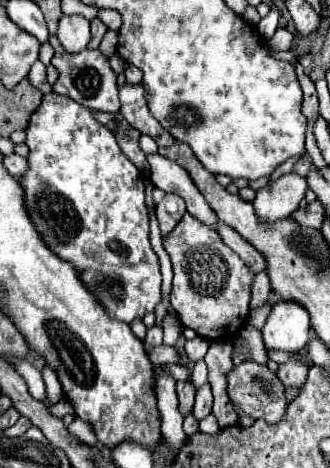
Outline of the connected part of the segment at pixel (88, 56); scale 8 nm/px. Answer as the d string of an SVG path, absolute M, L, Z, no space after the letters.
M55 36L49 42L55 48L55 56L53 56L51 64L59 72L57 82L51 86L53 92L69 96L93 112L119 112L121 104L119 104L119 96L117 96L117 76L113 74L109 60L99 50L81 50L77 54L71 54L59 44L59 40Z

